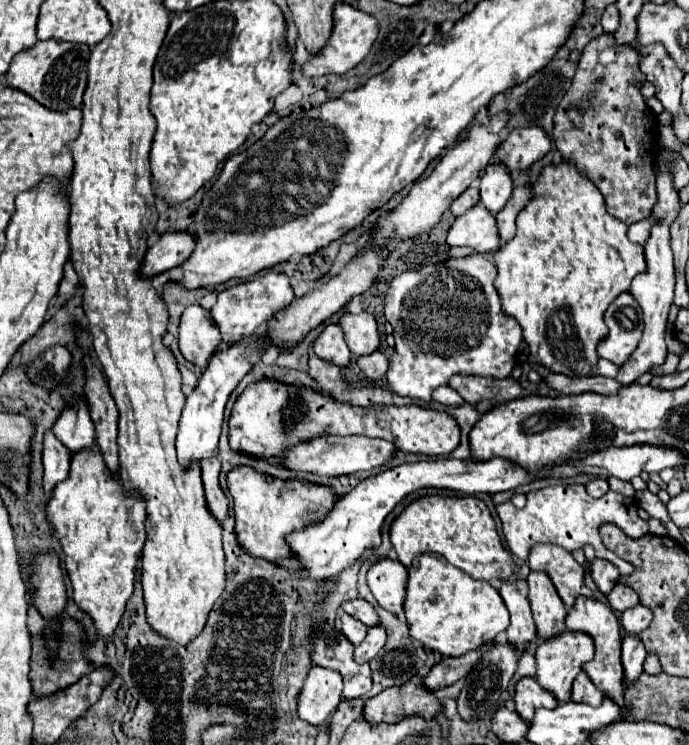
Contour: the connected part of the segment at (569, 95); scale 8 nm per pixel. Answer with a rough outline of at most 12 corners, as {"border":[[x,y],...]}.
{"border":[[585,47],[561,157],[625,225],[657,201],[657,117],[635,47]]}

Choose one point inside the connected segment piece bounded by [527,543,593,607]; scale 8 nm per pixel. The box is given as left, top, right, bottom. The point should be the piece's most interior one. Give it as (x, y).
(567, 575)

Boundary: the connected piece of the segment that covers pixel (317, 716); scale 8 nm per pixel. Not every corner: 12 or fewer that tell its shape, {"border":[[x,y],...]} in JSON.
{"border":[[313,667],[299,695],[299,717],[325,725],[341,701],[343,681]]}

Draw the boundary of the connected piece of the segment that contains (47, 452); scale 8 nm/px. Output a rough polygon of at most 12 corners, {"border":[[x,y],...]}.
{"border":[[45,433],[43,491],[67,479],[71,455]]}

